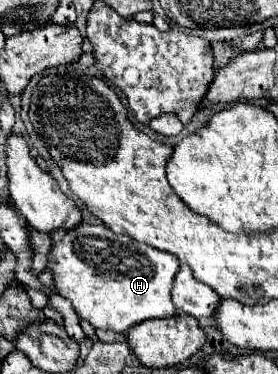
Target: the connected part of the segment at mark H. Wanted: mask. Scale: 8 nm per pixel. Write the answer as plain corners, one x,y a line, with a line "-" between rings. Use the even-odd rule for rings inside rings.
81,224
73,230
69,230
59,244
51,248
53,264
51,274
55,282
57,294
67,298
73,306
79,318
89,322
95,330
113,330
113,332
127,332
131,326
151,320
151,318
167,318
177,314
173,302
171,302
171,286
173,276
179,268
179,260
171,256
169,252
159,252
155,248
149,248
147,244
139,244
131,240
131,236
115,234
103,224

